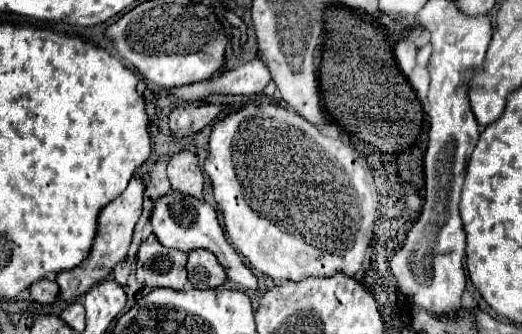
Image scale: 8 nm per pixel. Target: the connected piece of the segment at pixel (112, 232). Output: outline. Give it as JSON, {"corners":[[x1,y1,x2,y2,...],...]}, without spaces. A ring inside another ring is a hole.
{"corners":[[132,178,128,188,118,198,114,198,106,208,100,210,98,226,96,226,96,238,94,238,94,244,92,244,92,248,88,252,88,258,80,266,60,272,58,278,56,278,56,282,60,286,60,298,62,300,70,302,70,300,76,300,78,296,86,294,92,286,102,282,114,270,114,266,120,260,126,258,134,226,136,226,136,222,140,218,140,212,142,212,142,196,144,196,142,180,140,178]]}

